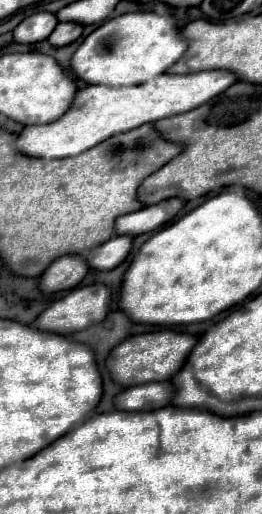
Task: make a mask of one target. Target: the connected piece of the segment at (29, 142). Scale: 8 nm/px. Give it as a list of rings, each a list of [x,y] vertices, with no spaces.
[[[200,71],[188,75],[168,75],[162,73],[152,81],[132,87],[106,87],[106,85],[88,85],[80,89],[64,117],[46,123],[24,127],[16,139],[20,153],[40,159],[64,159],[80,155],[86,149],[92,149],[100,141],[106,141],[112,135],[126,133],[146,123],[156,123],[164,117],[192,111],[212,97],[228,89],[236,77],[230,71]]]

